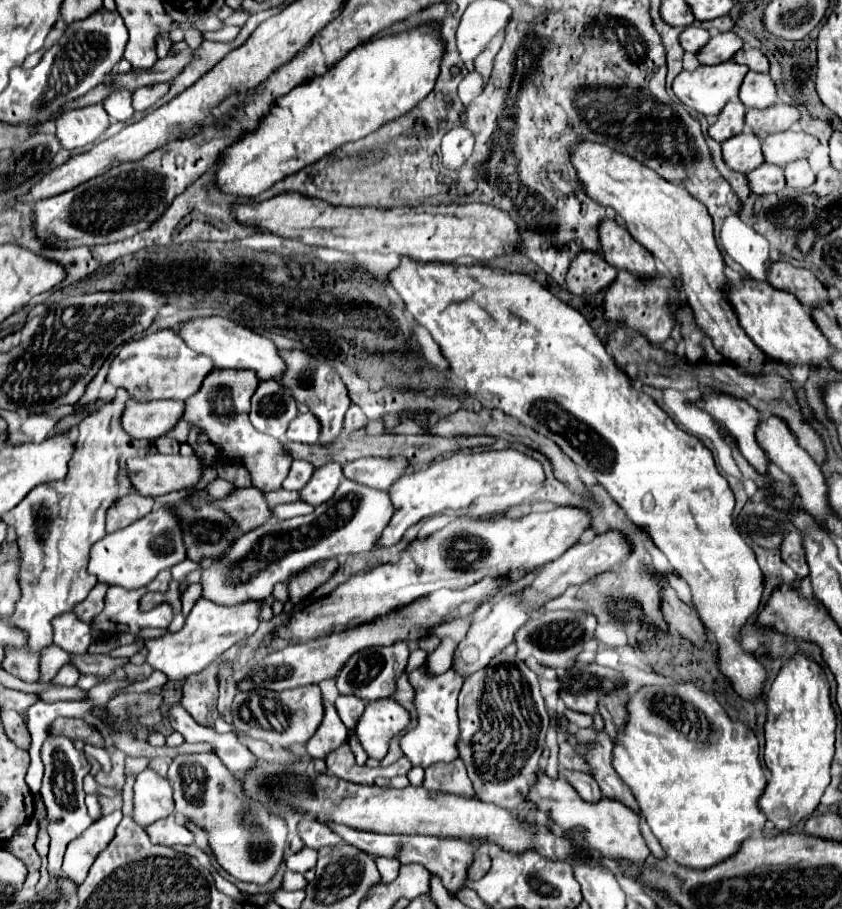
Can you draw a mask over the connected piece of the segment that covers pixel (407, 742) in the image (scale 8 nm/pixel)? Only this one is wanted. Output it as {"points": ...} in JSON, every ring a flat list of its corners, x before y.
{"points":[[423,666,409,674,409,682,415,688,415,706,417,706,417,726,405,736,401,736,401,750,411,760,413,766,427,768,433,762,451,762,459,756,457,752,457,736,459,736,459,720,457,720,457,696,463,686,463,676,447,670,441,676,427,678]]}

